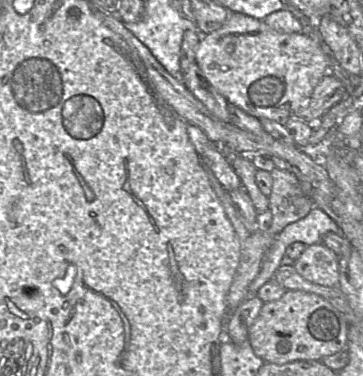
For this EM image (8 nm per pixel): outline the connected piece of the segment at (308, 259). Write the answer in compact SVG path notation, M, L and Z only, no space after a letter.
M322 243L309 245L294 261L293 267L307 281L326 287L339 283L339 257Z

